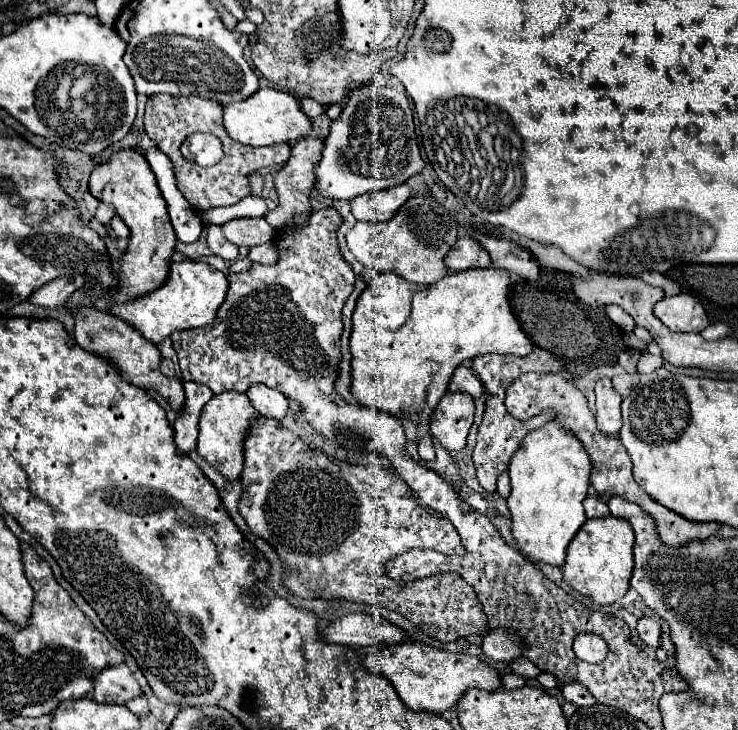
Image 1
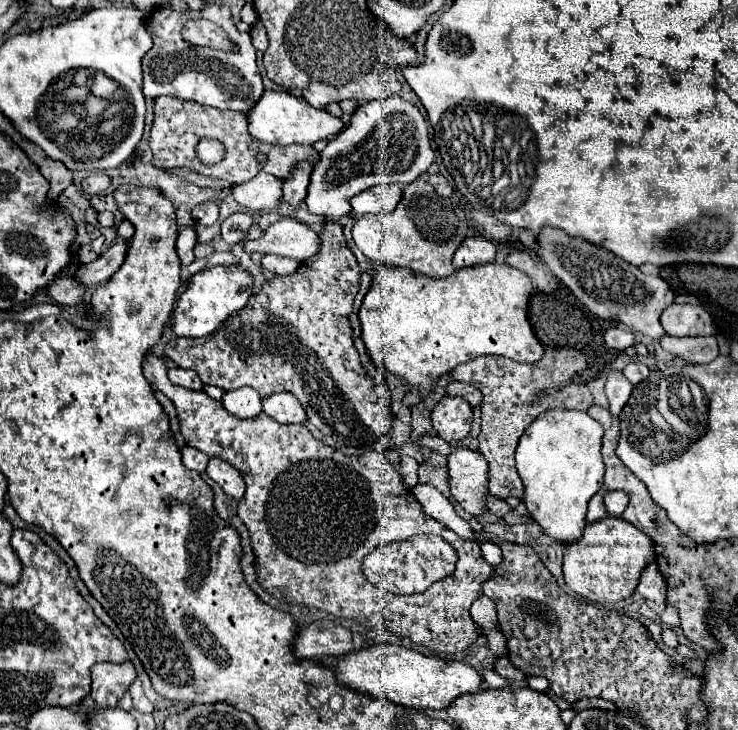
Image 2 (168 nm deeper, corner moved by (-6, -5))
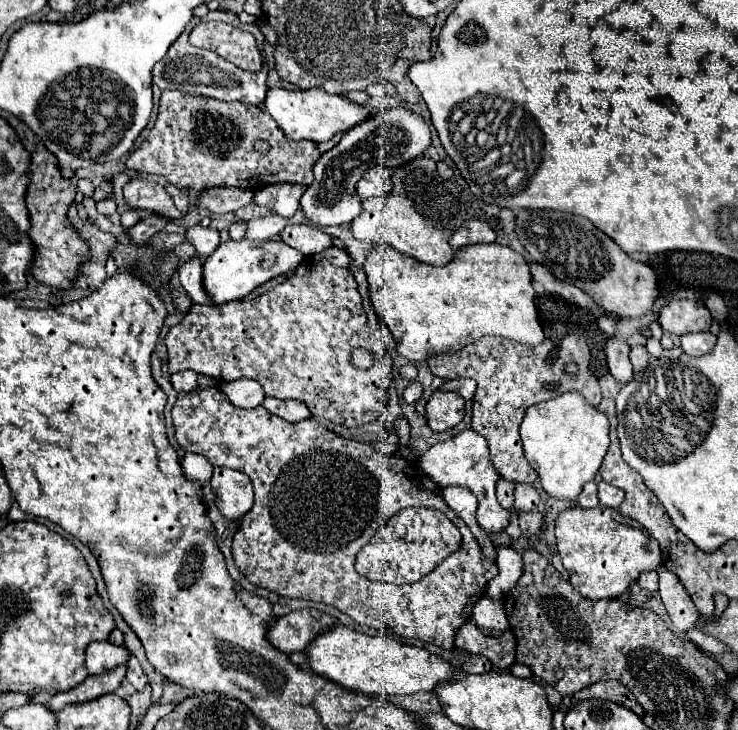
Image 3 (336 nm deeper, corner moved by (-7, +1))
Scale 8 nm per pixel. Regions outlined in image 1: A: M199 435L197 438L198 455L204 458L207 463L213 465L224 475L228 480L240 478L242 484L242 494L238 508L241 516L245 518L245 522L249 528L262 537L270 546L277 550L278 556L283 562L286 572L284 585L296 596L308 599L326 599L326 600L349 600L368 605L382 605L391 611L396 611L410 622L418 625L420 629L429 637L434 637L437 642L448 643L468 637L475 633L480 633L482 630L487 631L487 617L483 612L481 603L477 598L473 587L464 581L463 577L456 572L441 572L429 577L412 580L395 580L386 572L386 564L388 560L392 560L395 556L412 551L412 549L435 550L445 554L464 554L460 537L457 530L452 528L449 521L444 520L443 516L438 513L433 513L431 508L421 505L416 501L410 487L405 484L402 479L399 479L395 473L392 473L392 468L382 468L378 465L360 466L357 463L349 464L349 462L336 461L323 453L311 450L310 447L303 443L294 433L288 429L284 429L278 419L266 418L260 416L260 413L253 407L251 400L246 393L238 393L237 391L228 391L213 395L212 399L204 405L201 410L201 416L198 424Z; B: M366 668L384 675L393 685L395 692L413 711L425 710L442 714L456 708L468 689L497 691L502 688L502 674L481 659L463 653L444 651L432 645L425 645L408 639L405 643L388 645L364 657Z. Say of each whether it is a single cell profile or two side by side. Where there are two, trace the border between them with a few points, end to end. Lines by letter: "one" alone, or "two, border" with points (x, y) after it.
A: two, border (260, 416), (248, 429), (243, 441), (244, 466), (239, 474), (240, 477)
B: one

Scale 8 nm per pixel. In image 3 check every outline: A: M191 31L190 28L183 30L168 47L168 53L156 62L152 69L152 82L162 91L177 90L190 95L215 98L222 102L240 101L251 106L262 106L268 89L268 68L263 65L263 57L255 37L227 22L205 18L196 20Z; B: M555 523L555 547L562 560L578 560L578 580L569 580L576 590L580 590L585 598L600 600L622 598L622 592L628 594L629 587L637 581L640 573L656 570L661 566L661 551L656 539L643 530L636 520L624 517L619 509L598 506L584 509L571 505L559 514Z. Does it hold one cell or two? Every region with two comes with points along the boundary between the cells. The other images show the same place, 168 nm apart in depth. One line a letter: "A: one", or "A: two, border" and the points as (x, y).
A: two, border (190, 32), (188, 39), (194, 45), (210, 49), (242, 68), (257, 70), (263, 66)
B: one

